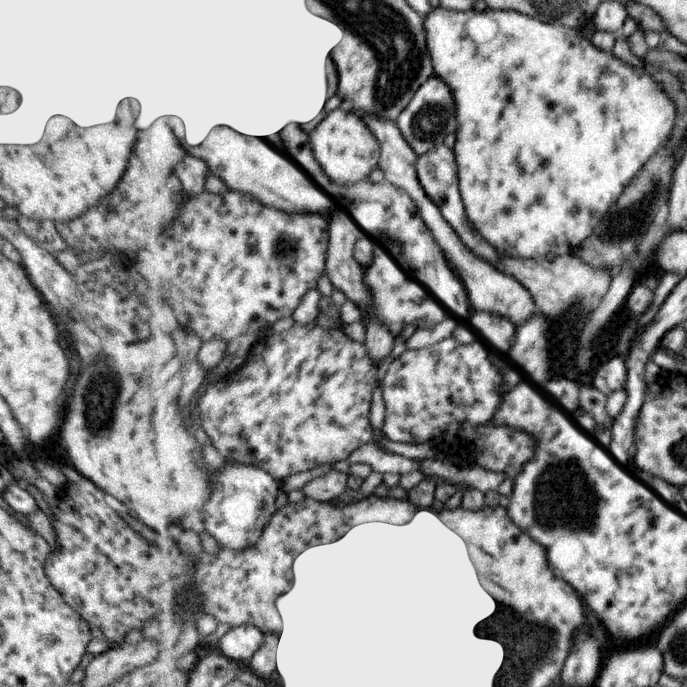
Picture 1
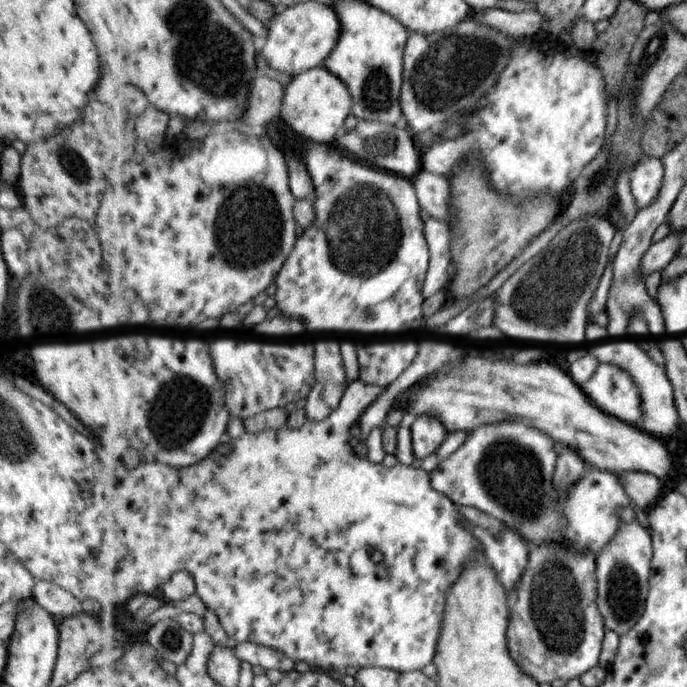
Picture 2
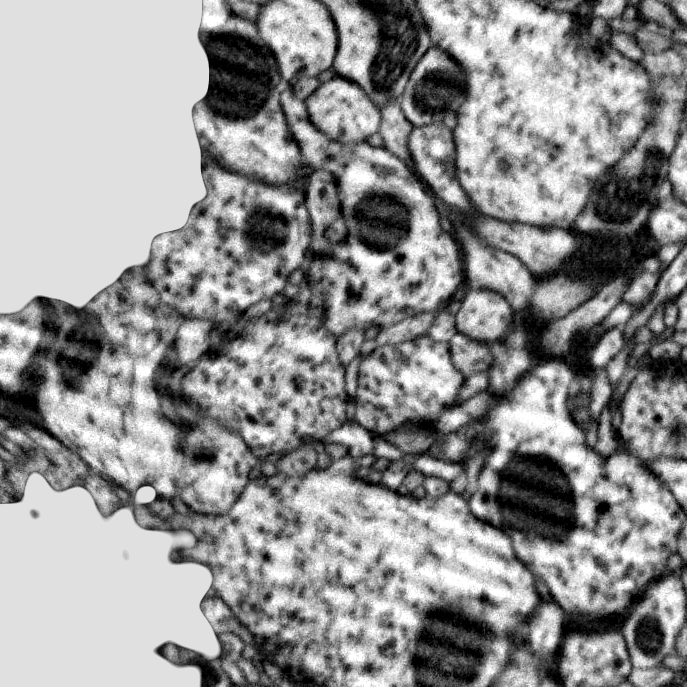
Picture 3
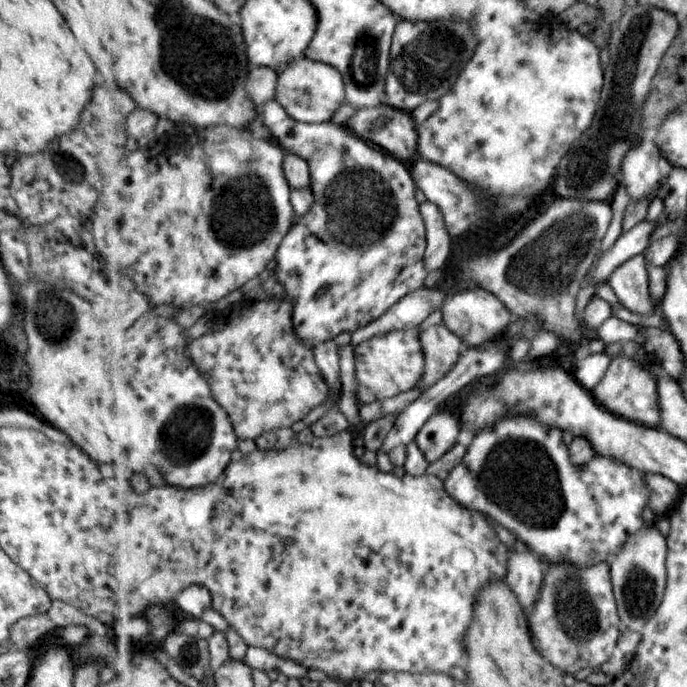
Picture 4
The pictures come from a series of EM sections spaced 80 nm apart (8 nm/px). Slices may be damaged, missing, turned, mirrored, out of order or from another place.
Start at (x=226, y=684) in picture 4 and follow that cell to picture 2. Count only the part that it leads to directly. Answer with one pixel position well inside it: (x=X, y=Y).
(x=223, y=665)

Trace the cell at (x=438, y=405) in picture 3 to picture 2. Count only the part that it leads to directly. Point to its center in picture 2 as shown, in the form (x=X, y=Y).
(x=384, y=353)

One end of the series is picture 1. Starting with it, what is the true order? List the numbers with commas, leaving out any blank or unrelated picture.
1, 3, 4, 2

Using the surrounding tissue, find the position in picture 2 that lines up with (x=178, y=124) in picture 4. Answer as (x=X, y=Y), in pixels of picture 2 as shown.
(x=187, y=131)

